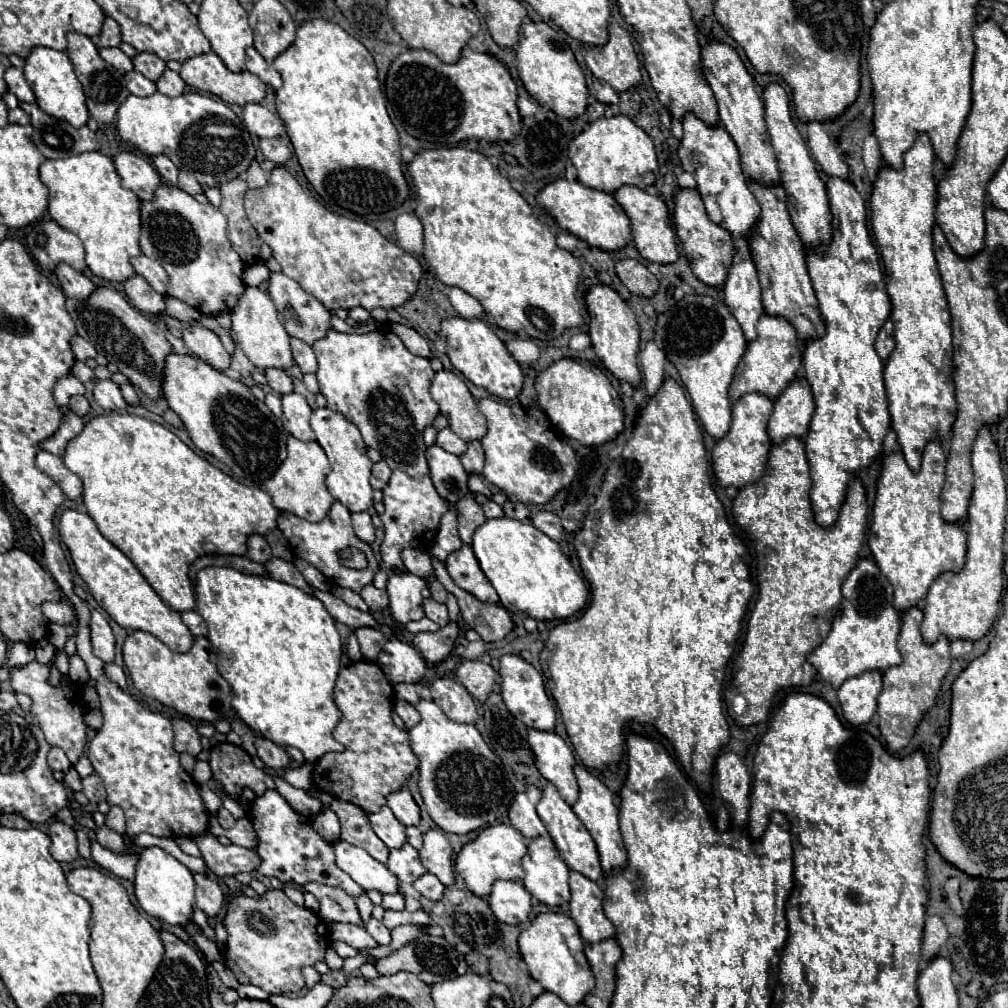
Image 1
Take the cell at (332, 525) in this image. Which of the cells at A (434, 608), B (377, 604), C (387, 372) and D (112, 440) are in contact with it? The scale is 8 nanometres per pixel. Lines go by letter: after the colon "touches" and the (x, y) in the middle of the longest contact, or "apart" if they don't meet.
A: apart
B: touches (363, 586)
C: touches (375, 574)
D: touches (277, 518)

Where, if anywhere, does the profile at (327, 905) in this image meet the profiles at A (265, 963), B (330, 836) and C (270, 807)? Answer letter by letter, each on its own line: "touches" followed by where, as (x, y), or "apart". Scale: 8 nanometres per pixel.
A: touches (322, 919)
B: apart
C: touches (331, 885)

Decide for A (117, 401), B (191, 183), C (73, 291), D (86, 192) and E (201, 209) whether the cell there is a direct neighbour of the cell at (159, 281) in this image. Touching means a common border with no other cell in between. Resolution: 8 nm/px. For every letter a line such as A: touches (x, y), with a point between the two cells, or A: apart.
A: apart
B: apart
C: apart
D: touches (131, 263)
E: touches (161, 267)

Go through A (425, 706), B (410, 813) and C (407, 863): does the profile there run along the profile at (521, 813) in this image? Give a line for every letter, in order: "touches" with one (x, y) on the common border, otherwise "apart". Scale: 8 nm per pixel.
A: touches (510, 806)
B: apart
C: apart

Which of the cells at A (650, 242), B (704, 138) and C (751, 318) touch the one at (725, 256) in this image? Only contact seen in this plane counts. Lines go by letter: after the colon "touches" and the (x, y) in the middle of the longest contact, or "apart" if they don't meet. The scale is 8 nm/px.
A: touches (675, 235)
B: touches (709, 217)
C: touches (726, 275)

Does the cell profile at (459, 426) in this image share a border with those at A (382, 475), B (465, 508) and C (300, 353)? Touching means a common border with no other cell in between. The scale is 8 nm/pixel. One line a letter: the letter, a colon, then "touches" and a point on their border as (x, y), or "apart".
A: apart
B: apart
C: apart

